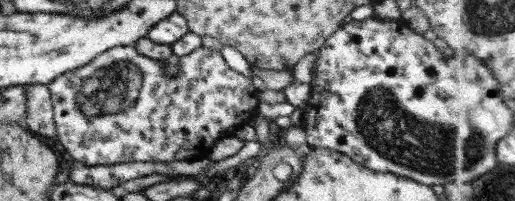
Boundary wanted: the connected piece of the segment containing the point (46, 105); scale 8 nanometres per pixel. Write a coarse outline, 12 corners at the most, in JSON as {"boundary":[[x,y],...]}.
{"boundary":[[26,85],[24,126],[55,138],[52,96],[47,85]]}

